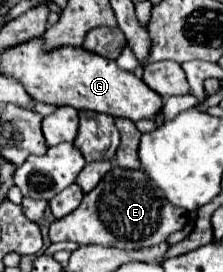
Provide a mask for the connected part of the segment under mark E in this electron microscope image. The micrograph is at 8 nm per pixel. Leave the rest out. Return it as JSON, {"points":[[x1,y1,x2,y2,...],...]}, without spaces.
{"points":[[113,167,95,189,83,195,81,205,71,211,69,215,57,219,49,227,49,239,55,241,75,241,79,245,103,245,103,247,119,247,119,249,137,249,137,247,153,247,157,243,167,241,167,237,175,231,181,231,189,221,189,215,185,209,177,209,165,201,161,189,157,189,149,179,145,179,145,173,133,171,133,169,121,169]]}

